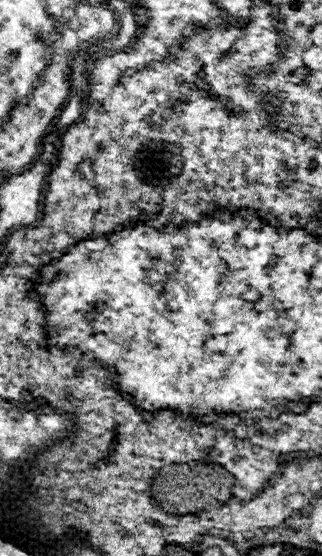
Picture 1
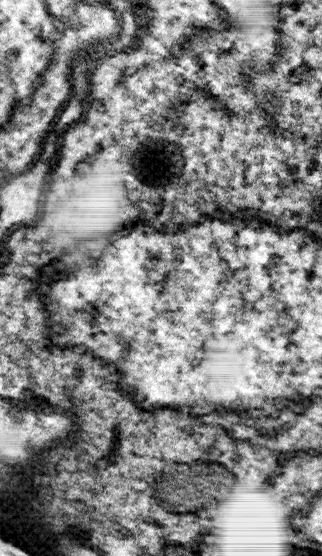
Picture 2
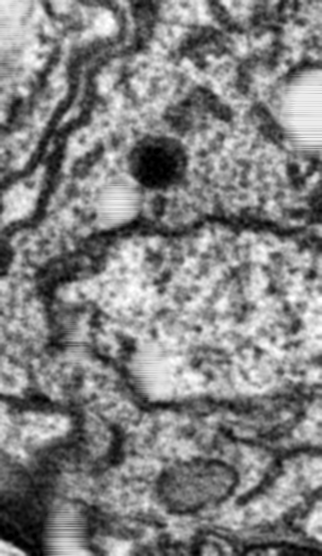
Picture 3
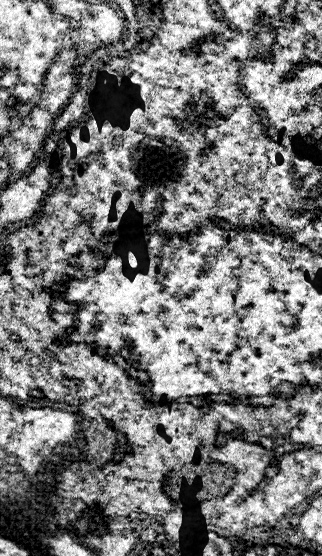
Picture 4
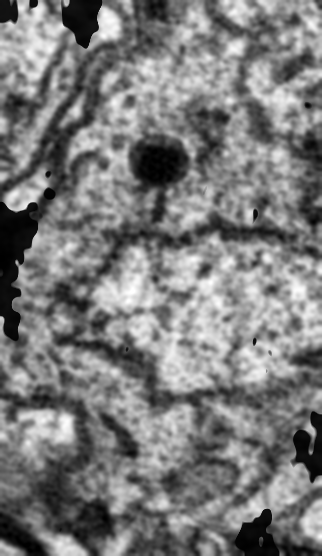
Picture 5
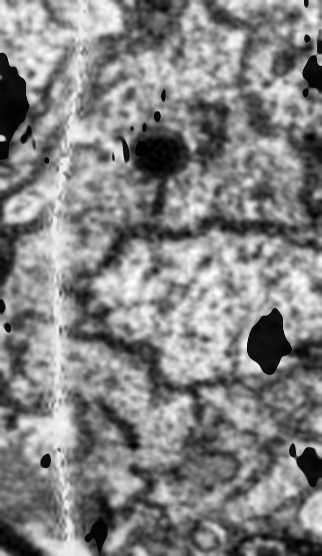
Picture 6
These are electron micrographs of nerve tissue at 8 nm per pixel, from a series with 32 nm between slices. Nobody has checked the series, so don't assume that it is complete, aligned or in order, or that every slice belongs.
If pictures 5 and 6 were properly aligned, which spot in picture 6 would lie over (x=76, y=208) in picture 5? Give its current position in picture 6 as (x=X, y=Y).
(x=74, y=200)

